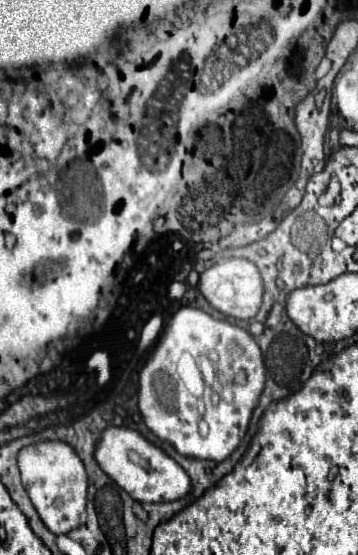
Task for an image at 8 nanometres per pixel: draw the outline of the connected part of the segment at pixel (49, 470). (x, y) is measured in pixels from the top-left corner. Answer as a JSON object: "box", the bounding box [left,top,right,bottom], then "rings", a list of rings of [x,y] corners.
{"box":[18,441,88,535],"rings":[[[46,441],[24,447],[18,453],[18,467],[22,475],[22,485],[38,511],[44,525],[54,535],[66,535],[80,525],[80,515],[86,511],[86,489],[88,477],[82,461],[74,449],[64,441]]]}

